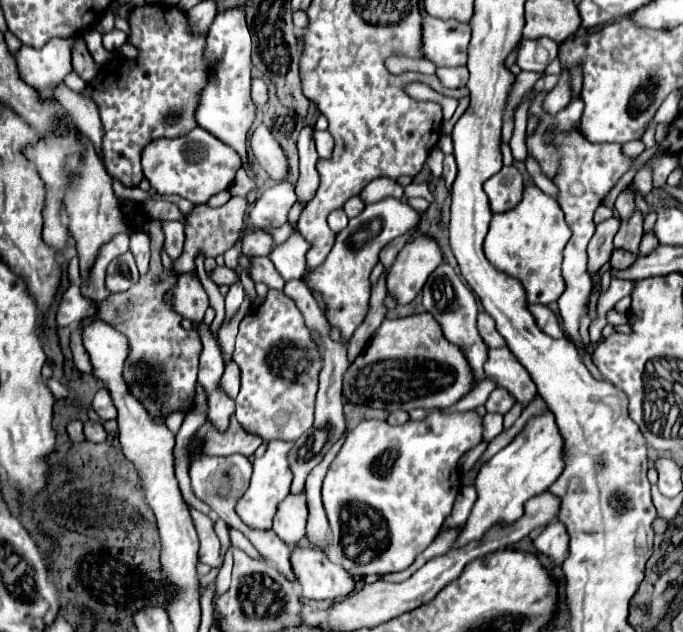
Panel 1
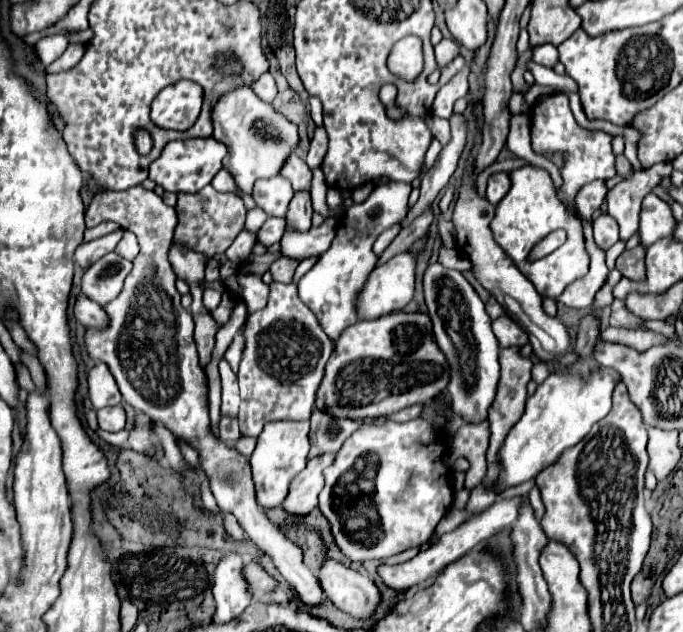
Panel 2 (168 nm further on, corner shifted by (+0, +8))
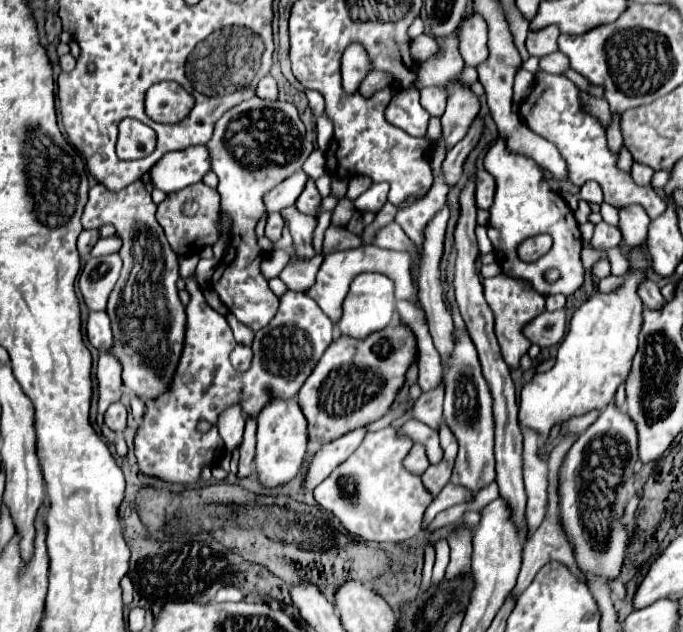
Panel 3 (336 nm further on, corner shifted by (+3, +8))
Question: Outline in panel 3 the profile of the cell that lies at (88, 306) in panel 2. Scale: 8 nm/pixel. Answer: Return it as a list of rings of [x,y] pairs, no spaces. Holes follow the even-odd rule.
[[[89,313],[87,321],[87,337],[89,343],[101,351],[109,353],[113,347],[113,333],[111,333],[111,321],[105,313]]]

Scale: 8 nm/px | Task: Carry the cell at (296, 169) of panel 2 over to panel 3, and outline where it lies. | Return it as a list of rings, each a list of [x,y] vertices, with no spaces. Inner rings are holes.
[[[309,179],[309,183],[307,183],[307,187],[303,189],[301,197],[297,199],[295,207],[297,207],[301,213],[305,213],[305,215],[317,217],[317,215],[319,215],[319,207],[321,207],[321,199],[323,199],[323,197],[319,195],[319,191],[317,191],[317,187],[315,187],[315,181]]]

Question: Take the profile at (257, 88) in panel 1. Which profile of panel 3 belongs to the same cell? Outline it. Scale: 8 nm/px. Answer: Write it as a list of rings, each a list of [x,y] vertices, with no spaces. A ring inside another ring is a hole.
[[[271,75],[263,77],[259,81],[259,87],[257,87],[257,95],[263,97],[263,99],[277,99],[277,83]]]

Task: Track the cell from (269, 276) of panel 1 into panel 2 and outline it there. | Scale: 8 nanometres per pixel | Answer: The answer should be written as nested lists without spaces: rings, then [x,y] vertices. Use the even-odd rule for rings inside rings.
[[[278,257],[278,259],[270,265],[272,279],[274,279],[274,281],[280,281],[280,283],[290,283],[290,281],[292,281],[292,275],[294,275],[294,269],[296,269],[296,265],[298,265],[298,261],[294,261],[294,259]]]

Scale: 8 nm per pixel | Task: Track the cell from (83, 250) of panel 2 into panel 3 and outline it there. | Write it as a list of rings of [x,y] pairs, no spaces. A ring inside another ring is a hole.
[[[85,229],[85,231],[81,231],[79,241],[77,241],[79,255],[81,255],[81,257],[87,257],[89,251],[91,251],[91,247],[97,243],[97,239],[99,239],[99,229],[89,229],[89,231]]]

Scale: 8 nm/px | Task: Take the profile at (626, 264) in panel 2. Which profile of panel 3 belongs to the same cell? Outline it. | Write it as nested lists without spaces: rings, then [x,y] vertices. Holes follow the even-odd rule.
[[[649,279],[639,287],[639,297],[647,309],[663,309],[665,307],[665,299],[663,299],[657,283],[653,283]]]

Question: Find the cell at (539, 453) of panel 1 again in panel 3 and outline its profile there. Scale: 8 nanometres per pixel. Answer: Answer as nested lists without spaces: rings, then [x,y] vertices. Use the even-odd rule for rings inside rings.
[[[641,247],[631,249],[627,259],[629,269],[623,275],[621,287],[609,293],[595,291],[573,313],[567,335],[559,345],[555,367],[547,373],[537,373],[521,391],[519,423],[535,429],[543,439],[547,439],[555,423],[607,407],[631,369],[631,355],[637,351],[637,335],[643,325],[643,301],[637,289],[647,277],[649,263]]]

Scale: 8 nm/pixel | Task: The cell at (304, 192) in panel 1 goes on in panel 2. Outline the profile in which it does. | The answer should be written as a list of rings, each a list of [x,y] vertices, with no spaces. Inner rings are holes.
[[[296,191],[292,201],[290,201],[290,211],[286,215],[288,225],[298,227],[300,231],[310,229],[310,219],[312,219],[312,201],[310,201],[310,191]]]

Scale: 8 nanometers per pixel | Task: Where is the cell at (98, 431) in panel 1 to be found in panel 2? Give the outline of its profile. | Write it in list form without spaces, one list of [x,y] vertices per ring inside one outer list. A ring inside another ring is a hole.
[[[104,407],[98,413],[98,427],[104,431],[122,431],[124,423],[126,423],[126,415],[124,409],[118,407]]]

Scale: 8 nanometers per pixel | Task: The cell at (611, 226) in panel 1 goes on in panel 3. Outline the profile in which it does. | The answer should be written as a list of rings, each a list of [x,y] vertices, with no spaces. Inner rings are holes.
[[[601,221],[595,225],[595,233],[593,233],[593,239],[591,239],[593,247],[599,249],[599,251],[607,251],[611,247],[617,247],[621,243],[621,235],[619,235],[619,229]]]

